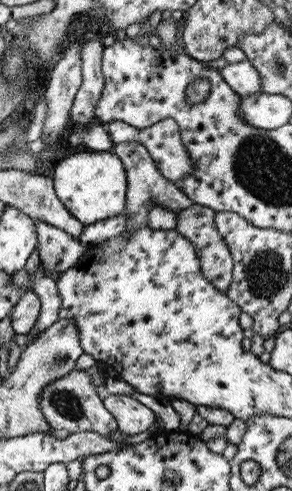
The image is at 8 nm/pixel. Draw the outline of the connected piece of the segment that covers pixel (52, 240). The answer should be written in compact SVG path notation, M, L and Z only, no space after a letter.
M34 221L40 267L45 272L63 272L82 257L87 246L70 234L45 222Z

